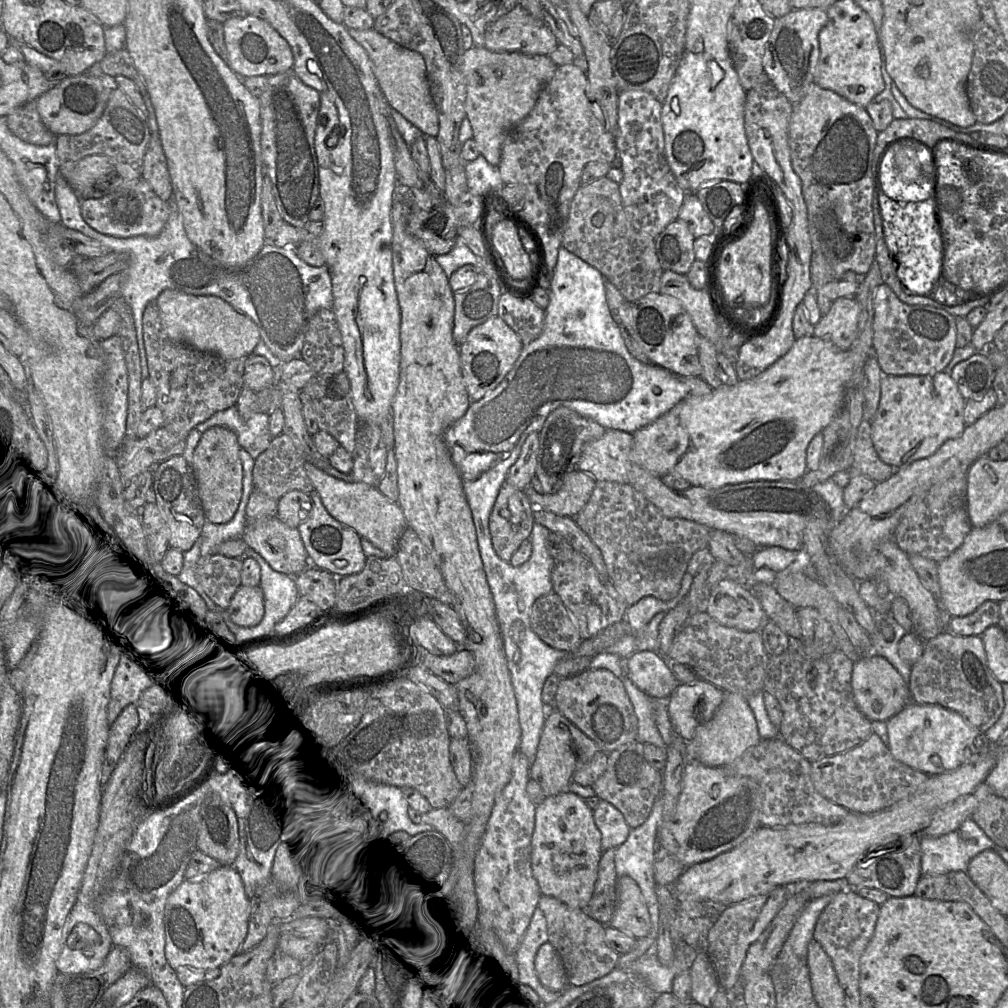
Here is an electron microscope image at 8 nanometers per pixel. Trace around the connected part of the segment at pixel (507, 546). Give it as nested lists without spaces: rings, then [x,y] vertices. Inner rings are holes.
[[[505,480],[489,517],[491,541],[497,556],[510,561],[521,543],[529,539],[533,524],[533,507],[526,493]]]

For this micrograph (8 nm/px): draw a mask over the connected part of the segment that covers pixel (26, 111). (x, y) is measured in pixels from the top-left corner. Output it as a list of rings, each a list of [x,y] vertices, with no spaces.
[[[35,100],[29,101],[6,116],[9,130],[26,143],[47,146],[56,136],[43,124]]]

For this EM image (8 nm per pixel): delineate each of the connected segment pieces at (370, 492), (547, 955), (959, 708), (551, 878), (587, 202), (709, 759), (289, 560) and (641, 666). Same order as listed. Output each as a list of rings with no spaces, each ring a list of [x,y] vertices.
[[[305,461],[304,467],[314,490],[331,516],[354,529],[361,538],[370,541],[386,556],[395,556],[399,539],[406,527],[402,509],[397,502],[386,498],[374,486],[337,479],[308,461]]]
[[[550,943],[540,946],[535,957],[535,969],[540,982],[552,991],[564,990],[568,984],[561,958]]]
[[[943,631],[925,641],[922,656],[912,665],[909,690],[913,702],[953,710],[982,732],[995,724],[1004,709],[1002,684],[988,667],[981,636],[957,636]]]
[[[566,789],[546,797],[537,805],[531,840],[531,869],[541,895],[586,910],[598,877],[602,853],[601,833],[595,824],[593,810],[584,799]]]
[[[602,177],[577,190],[570,206],[568,221],[563,234],[561,246],[596,268],[611,282],[630,303],[650,293],[660,293],[661,276],[664,272],[655,247],[655,238],[636,230],[626,217],[619,184]]]
[[[725,692],[722,703],[713,717],[699,725],[686,744],[689,760],[696,760],[708,767],[730,764],[760,742],[757,723],[747,699],[734,692]]]
[[[276,516],[247,523],[241,538],[249,549],[260,554],[270,567],[280,573],[296,576],[310,565],[297,528],[290,528]]]
[[[638,650],[625,662],[626,676],[646,695],[669,698],[679,685],[673,671],[659,652]]]

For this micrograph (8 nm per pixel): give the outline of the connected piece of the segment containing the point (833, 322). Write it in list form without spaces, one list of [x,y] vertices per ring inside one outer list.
[[[855,297],[838,298],[832,302],[830,311],[814,326],[813,335],[829,339],[841,350],[848,350],[858,334],[859,315],[860,307]]]

